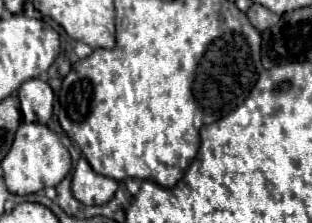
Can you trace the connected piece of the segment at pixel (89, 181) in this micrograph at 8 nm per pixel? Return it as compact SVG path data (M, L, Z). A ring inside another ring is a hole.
M79 159L73 179L71 179L71 191L75 199L79 199L83 205L105 205L113 199L119 183L115 179L109 179L105 175L99 175L91 169L87 159Z

